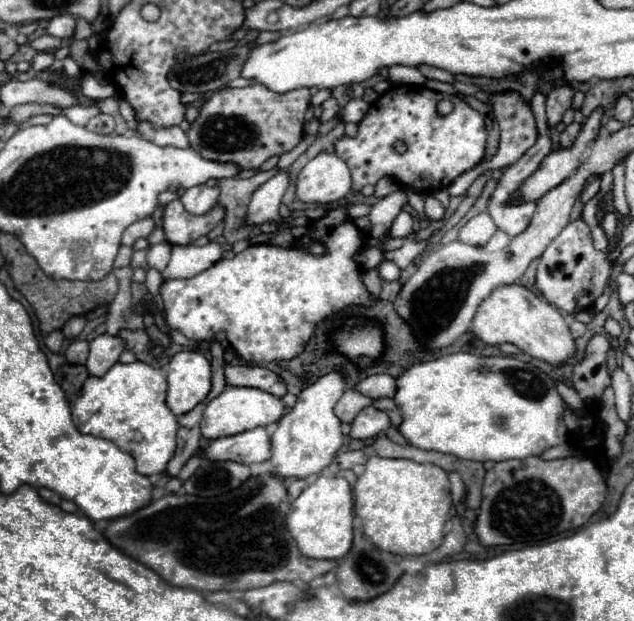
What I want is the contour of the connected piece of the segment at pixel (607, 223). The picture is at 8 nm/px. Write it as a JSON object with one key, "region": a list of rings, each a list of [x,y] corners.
{"region":[[[605,213],[603,219],[601,219],[601,227],[607,233],[607,237],[613,237],[615,231],[617,231],[617,217],[615,217],[615,213]]]}

